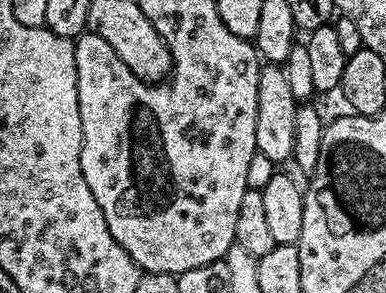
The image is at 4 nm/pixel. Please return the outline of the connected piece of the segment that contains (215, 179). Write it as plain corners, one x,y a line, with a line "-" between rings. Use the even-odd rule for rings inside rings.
88,32
81,35
75,42
75,72
79,88
79,116
83,124
83,148
81,163
83,176
87,180
87,188
91,188
91,196
99,208
103,208
103,220
107,220
107,228
111,228
111,236
135,260
137,267
147,274
182,274
191,272
191,268
200,268
202,264
220,262
228,249
235,243
235,224
239,217
239,203
243,201
243,192
249,189
247,184
247,168
251,168
251,156
255,156
255,126
185,126
189,118
181,118
181,106
172,106
168,99
149,98
150,83
135,77
115,56
115,48
107,44
98,34

